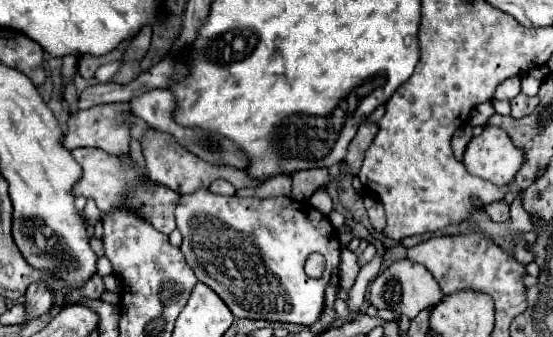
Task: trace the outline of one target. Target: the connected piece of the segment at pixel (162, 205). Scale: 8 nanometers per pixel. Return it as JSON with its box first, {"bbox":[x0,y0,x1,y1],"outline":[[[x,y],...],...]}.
{"bbox":[71,148,179,234],"outline":[[[75,148],[71,150],[71,156],[81,164],[83,168],[83,176],[75,182],[73,186],[73,196],[83,196],[83,198],[93,198],[95,204],[99,206],[99,210],[105,214],[113,208],[117,208],[119,204],[129,204],[131,208],[135,208],[137,214],[141,214],[143,218],[147,218],[159,232],[163,234],[171,234],[175,230],[175,208],[179,204],[179,194],[159,186],[155,182],[143,180],[137,172],[131,172],[131,168],[125,168],[117,156],[111,156],[103,150],[97,148]]]}

